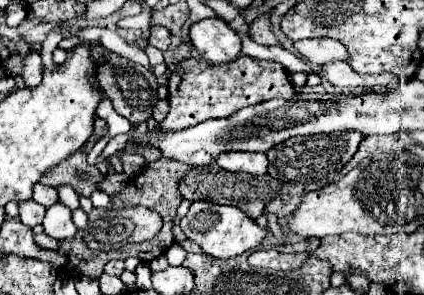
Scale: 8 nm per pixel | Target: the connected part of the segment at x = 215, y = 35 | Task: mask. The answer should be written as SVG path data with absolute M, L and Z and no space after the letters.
M201 19L189 29L191 43L207 63L225 65L241 55L239 33L223 19Z

